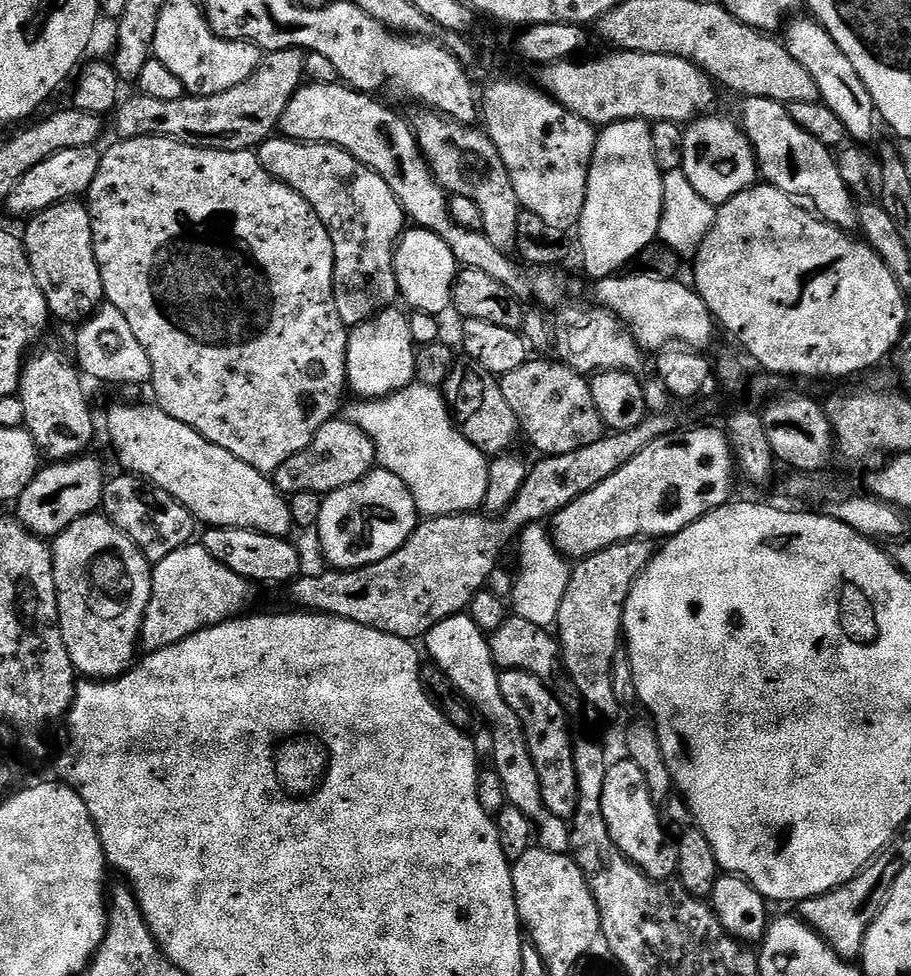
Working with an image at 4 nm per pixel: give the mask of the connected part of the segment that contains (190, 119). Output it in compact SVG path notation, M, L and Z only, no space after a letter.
M287 48L270 52L261 59L254 74L250 74L246 82L222 94L185 95L174 102L161 102L158 98L150 98L143 94L136 94L133 100L125 99L114 113L117 132L115 135L121 140L161 136L195 148L227 152L256 150L275 133L272 131L280 128L284 109L305 80L306 56L301 49Z

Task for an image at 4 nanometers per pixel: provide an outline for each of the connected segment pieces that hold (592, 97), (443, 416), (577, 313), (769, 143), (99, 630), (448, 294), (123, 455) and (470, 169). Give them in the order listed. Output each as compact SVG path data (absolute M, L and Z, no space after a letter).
M608 50L597 60L579 60L569 58L543 65L538 84L561 106L597 129L623 120L669 120L683 125L707 113L718 93L712 77L677 56Z
M413 382L392 396L378 400L361 399L350 413L352 423L357 424L376 446L379 467L390 474L398 474L416 500L416 511L421 517L456 516L459 512L479 509L486 498L489 457L471 444L456 428L443 391L419 382Z
M595 303L571 304L561 307L558 312L560 315L560 348L564 351L563 359L566 363L581 374L595 374L601 370L623 370L635 373L636 367L640 364L642 349L627 324L619 320L609 308L599 307Z
M753 96L747 97L741 104L744 105L740 108L738 120L744 133L752 141L759 175L787 196L801 201L809 200L804 202L811 205L815 215L821 220L833 224L835 228L841 228L843 232L855 233L860 226L858 200L839 174L833 149L818 142L818 138L811 134L806 134L806 130L802 130L802 126L798 126L794 118L790 118L787 107L783 104Z
M93 514L78 518L78 522L74 522L61 536L55 537L51 541L50 547L52 549L52 561L54 562L60 629L62 630L62 638L66 642L66 650L70 650L70 658L74 662L77 673L81 677L99 681L115 680L117 676L123 676L124 673L129 672L133 668L138 660L136 652L138 653L138 649L140 648L140 631L146 618L146 606L150 606L153 565L140 553L138 546L134 546L134 542L130 542L130 538L126 538L126 534L122 534L122 530L118 530L112 525L108 517L103 514Z
M412 226L405 231L396 246L396 277L400 296L409 304L409 309L428 312L443 317L447 308L453 307L452 292L456 287L458 265L450 246L430 230Z
M116 404L108 412L108 436L124 467L121 469L144 477L178 498L208 528L249 528L282 537L293 531L288 500L265 473L246 466L230 450L214 446L186 422L178 422L178 418L170 418L160 407L149 404Z
M420 110L416 117L411 117L410 123L416 131L416 140L432 165L432 171L436 173L436 180L445 192L471 198L478 205L478 210L482 210L484 236L504 252L515 253L522 209L518 194L514 194L514 182L510 182L506 162L502 162L502 154L498 154L487 131L471 124L459 124L431 110Z

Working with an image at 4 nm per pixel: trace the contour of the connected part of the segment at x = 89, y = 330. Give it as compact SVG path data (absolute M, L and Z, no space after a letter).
M111 306L101 307L96 315L83 321L75 332L74 360L85 377L93 376L104 384L147 385L151 381L153 372L150 354L146 354L146 350L142 350L142 342L134 338L134 330L130 330L130 322L126 322L122 310Z

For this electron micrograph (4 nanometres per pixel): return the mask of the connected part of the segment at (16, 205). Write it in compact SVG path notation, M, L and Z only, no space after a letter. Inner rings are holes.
M96 146L71 148L38 162L38 166L34 166L34 170L30 170L24 175L18 182L18 186L14 186L14 190L10 190L6 211L12 216L31 218L40 215L41 212L56 204L61 204L63 200L75 200L83 197L94 182L94 174L98 174L101 155L101 149Z

